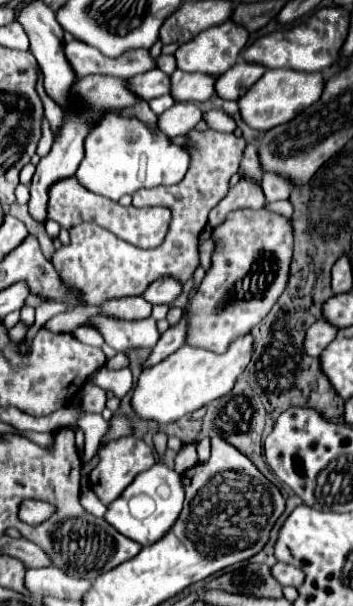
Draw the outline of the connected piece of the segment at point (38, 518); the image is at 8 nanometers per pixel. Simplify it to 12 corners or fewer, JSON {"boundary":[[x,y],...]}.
{"boundary":[[27,500],[18,515],[27,524],[49,519],[49,503]]}

